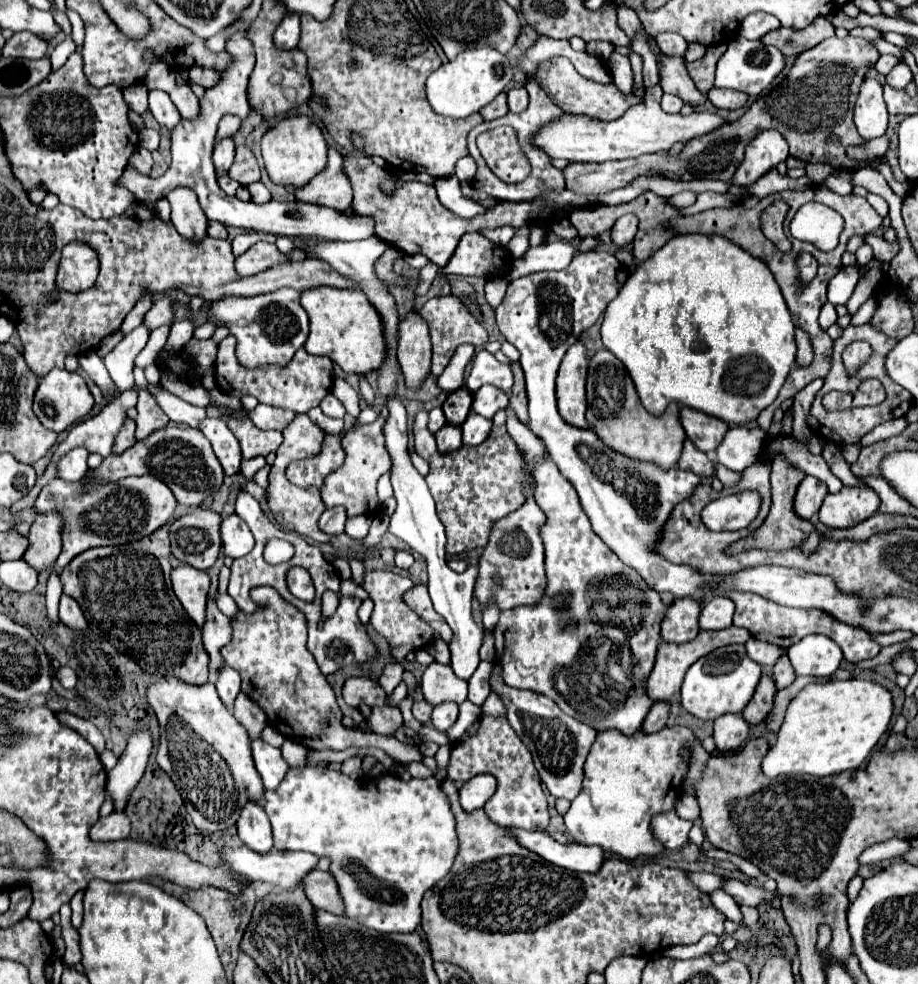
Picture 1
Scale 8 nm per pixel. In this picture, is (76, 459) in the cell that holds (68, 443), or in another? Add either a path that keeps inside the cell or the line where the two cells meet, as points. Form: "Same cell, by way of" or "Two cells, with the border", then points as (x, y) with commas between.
Two cells, with the border (55, 478), (54, 465), (57, 463), (57, 458), (63, 457), (66, 453), (68, 453), (69, 450), (75, 448), (87, 449), (89, 451), (89, 454)

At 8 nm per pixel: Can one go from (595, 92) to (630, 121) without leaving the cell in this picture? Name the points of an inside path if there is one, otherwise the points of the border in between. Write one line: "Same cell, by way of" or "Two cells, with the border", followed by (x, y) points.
Two cells, with the border (563, 113), (588, 114), (603, 120), (614, 120), (619, 119), (628, 109), (631, 109), (634, 105), (639, 105), (644, 99)

